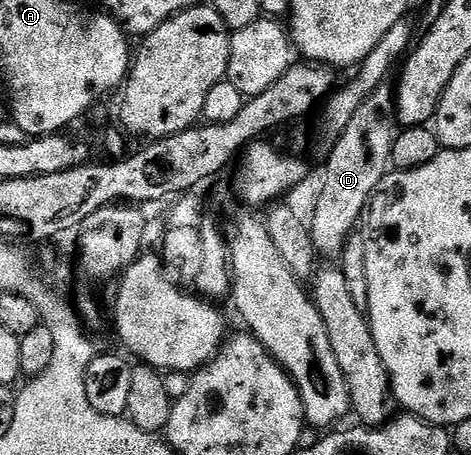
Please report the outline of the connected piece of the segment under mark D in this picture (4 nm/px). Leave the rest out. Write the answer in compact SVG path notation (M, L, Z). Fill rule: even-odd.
M383 83L360 105L351 122L341 133L330 153L319 179L319 191L313 205L309 228L316 254L335 259L358 226L369 197L390 172L391 147L397 134L396 92Z

